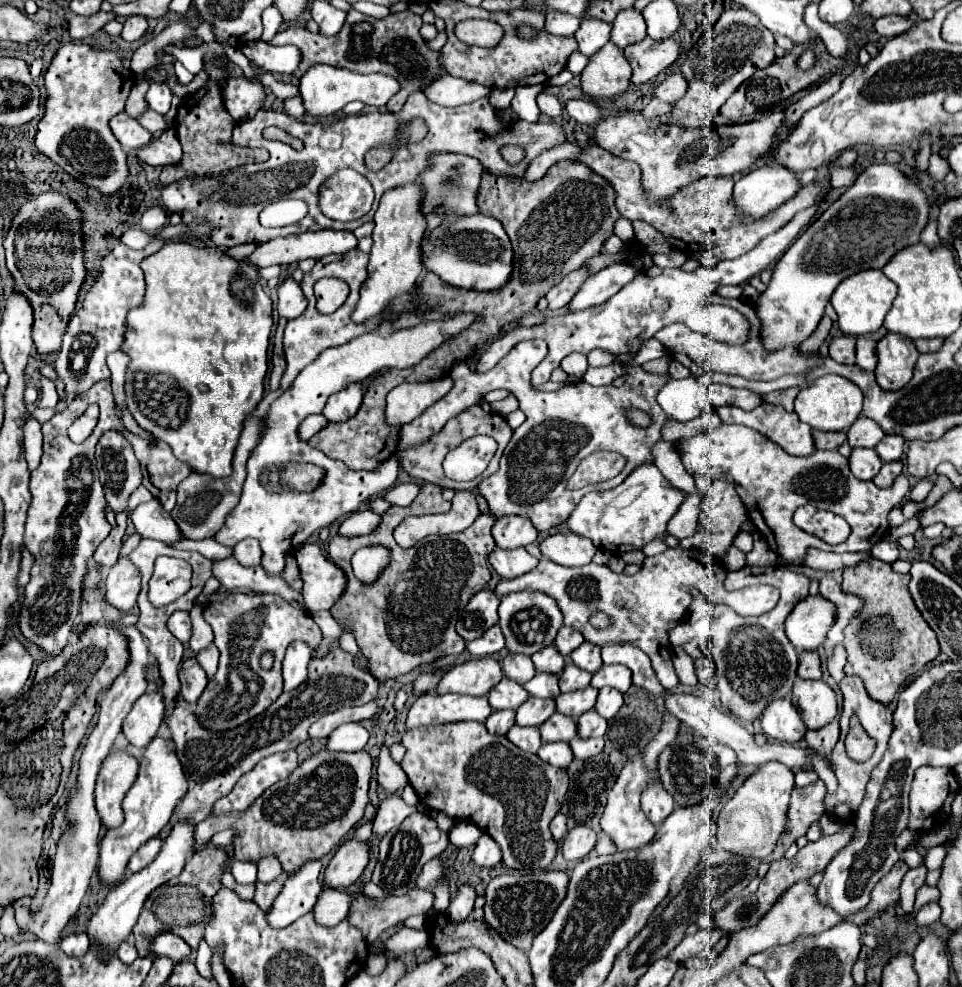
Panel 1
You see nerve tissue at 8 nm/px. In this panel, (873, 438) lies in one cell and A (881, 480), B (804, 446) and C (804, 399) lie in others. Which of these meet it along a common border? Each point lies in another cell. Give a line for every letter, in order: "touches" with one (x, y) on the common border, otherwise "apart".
A: apart
B: apart
C: touches (852, 423)

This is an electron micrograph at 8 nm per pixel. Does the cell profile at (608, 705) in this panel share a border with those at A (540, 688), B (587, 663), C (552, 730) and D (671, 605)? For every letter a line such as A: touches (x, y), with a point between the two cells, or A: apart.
A: apart
B: apart
C: apart
D: apart

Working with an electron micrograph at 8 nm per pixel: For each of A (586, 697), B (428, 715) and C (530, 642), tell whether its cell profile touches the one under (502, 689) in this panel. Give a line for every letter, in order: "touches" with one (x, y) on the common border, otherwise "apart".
A: apart
B: touches (489, 703)
C: apart

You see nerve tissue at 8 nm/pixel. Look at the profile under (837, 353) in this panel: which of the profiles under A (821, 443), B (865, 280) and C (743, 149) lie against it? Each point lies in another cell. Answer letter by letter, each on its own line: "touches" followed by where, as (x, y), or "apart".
A: apart
B: touches (848, 334)
C: apart

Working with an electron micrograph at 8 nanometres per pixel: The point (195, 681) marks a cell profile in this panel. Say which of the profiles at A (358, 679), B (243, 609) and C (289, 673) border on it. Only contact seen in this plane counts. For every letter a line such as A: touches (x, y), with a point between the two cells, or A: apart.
A: touches (184, 700)
B: touches (202, 692)
C: apart

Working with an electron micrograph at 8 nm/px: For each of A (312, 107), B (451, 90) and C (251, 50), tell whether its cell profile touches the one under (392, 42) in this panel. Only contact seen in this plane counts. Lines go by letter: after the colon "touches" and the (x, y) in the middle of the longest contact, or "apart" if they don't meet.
A: touches (359, 73)
B: touches (434, 81)
C: touches (293, 45)

